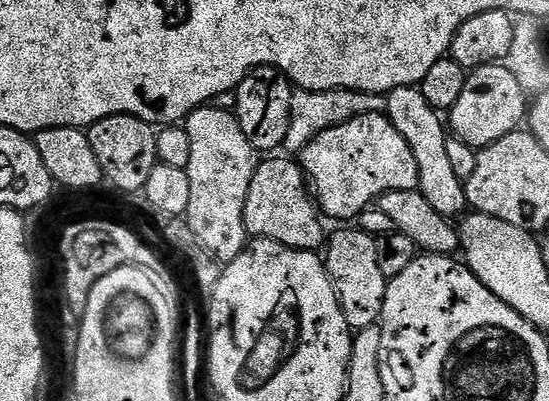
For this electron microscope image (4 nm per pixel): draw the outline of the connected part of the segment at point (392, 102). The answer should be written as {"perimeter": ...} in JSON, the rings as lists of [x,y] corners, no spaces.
{"perimeter":[[[418,86],[393,89],[387,92],[385,102],[387,102],[385,114],[388,121],[393,125],[393,129],[397,129],[397,133],[401,133],[401,137],[405,137],[405,141],[409,141],[409,149],[413,149],[419,174],[417,190],[425,197],[425,201],[429,201],[429,205],[433,205],[433,209],[437,209],[437,213],[448,217],[459,214],[462,216],[469,207],[467,192],[464,180],[457,173],[453,161],[449,161],[447,148],[449,131],[445,126],[444,116],[434,111],[429,101],[425,101],[423,92]]]}

